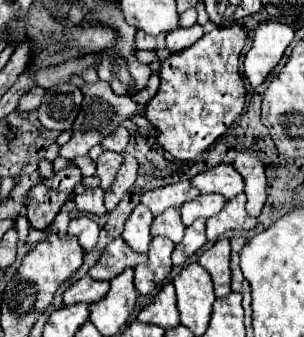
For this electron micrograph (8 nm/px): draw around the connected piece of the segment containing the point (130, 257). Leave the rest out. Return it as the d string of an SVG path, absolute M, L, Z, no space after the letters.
M117 237L105 247L99 261L89 269L89 275L99 281L103 281L103 279L109 281L115 275L119 275L123 269L135 267L143 261L147 261L147 253L133 251L121 237Z

